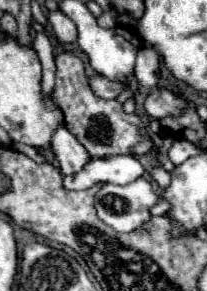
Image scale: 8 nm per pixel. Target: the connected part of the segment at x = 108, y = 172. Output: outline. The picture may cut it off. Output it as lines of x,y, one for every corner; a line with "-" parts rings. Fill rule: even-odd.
113,156
107,160
91,160
83,172
63,176
63,186
67,190
87,190
97,182
123,186
141,178
143,174
145,170
135,156

